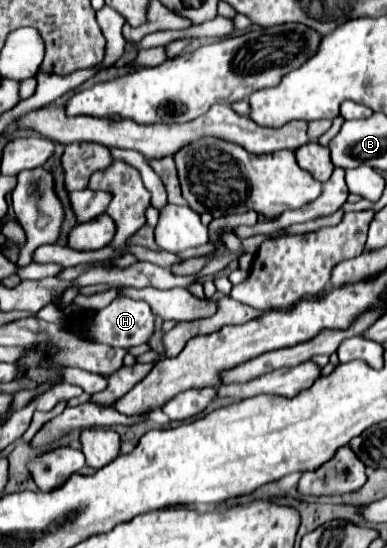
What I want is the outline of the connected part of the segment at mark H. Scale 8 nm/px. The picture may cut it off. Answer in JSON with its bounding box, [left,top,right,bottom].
[85,299,155,349]

